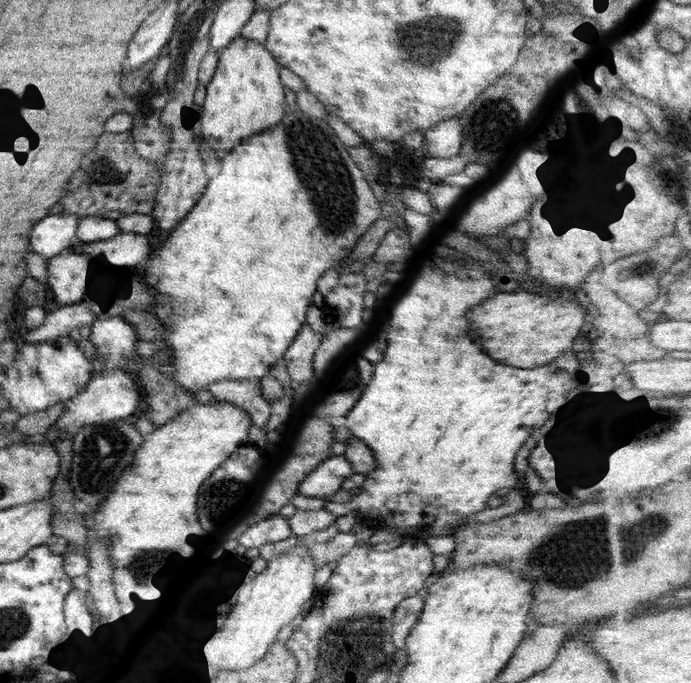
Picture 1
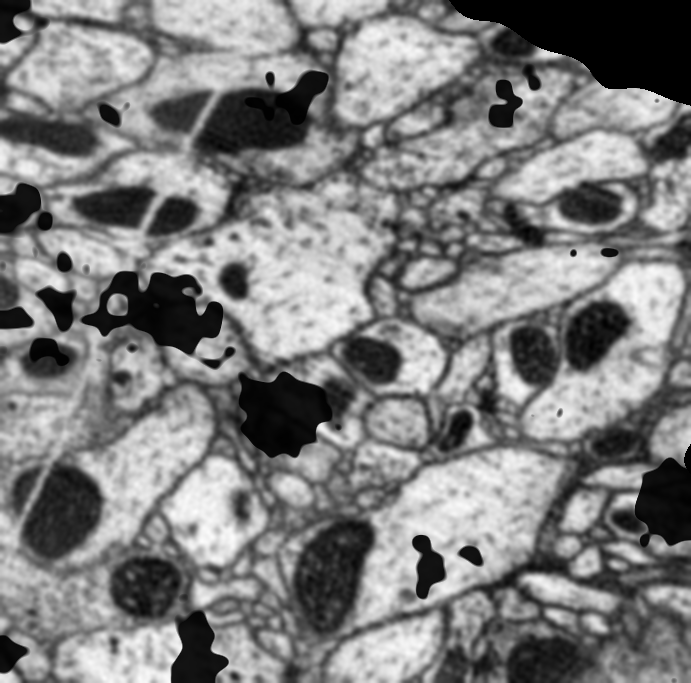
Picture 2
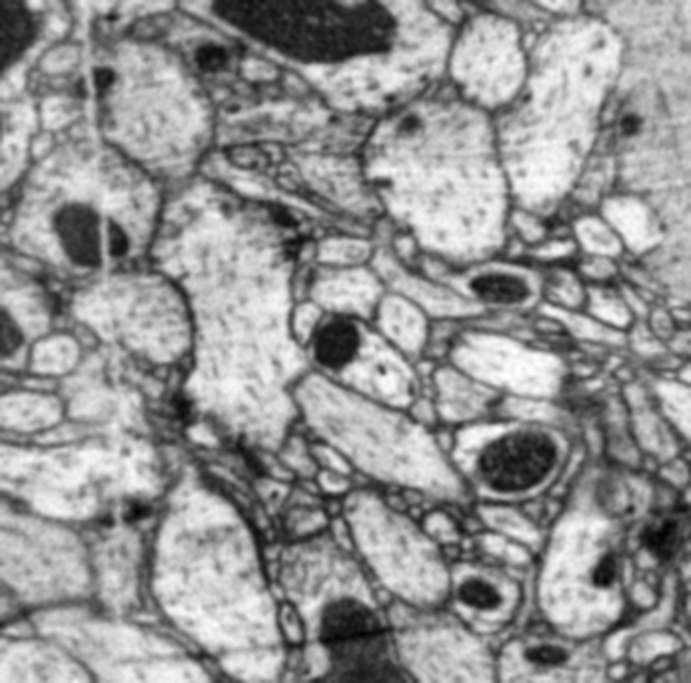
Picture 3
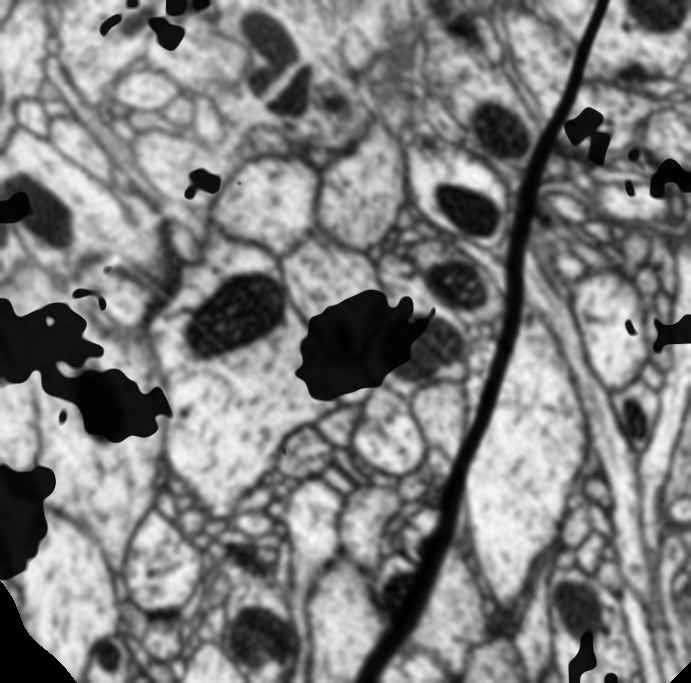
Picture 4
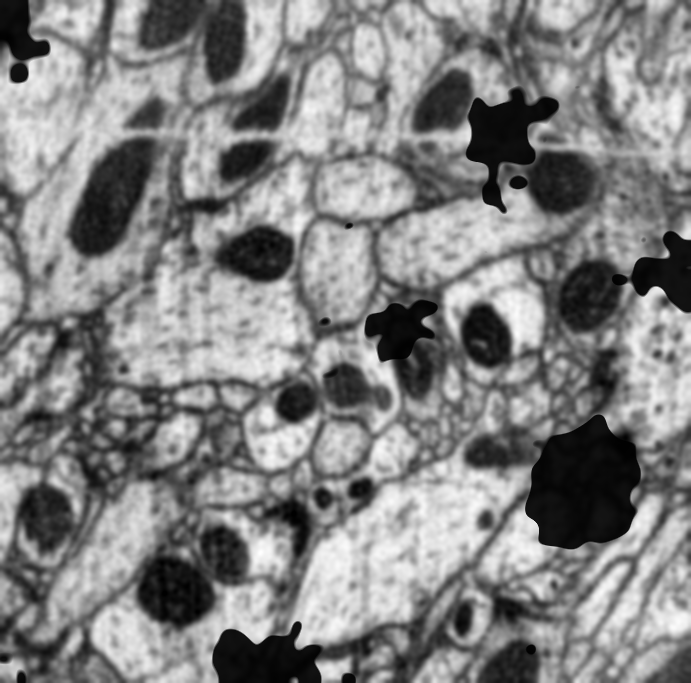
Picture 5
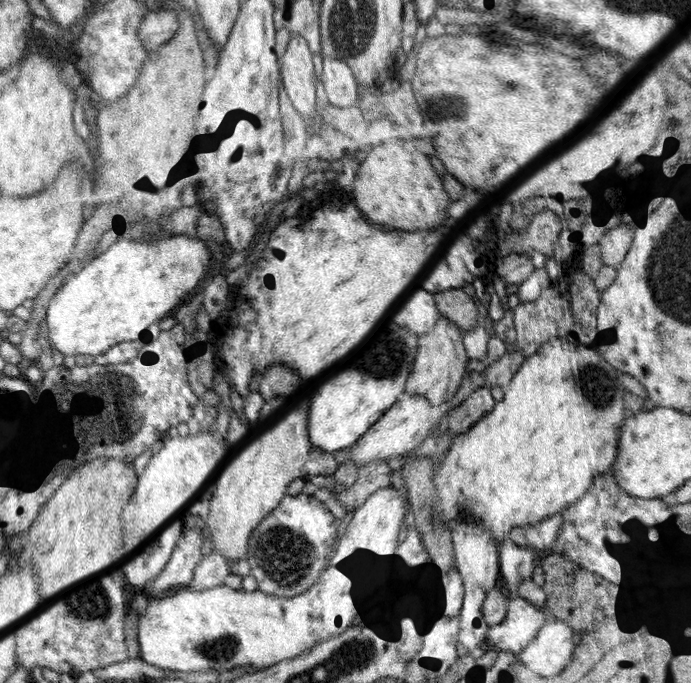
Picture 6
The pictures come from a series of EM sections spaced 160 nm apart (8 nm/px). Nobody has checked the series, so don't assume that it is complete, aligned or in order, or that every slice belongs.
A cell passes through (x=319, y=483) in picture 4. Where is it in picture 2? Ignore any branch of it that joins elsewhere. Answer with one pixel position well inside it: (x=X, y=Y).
(x=425, y=271)

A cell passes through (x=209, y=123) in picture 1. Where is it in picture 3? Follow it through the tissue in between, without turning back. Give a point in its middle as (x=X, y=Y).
(x=487, y=56)

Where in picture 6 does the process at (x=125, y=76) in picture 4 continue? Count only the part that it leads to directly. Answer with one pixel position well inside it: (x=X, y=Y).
(x=337, y=80)

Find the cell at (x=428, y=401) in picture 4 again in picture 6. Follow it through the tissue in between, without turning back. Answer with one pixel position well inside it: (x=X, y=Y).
(x=442, y=362)

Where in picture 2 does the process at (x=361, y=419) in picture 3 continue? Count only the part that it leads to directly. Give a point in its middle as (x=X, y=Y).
(x=532, y=279)

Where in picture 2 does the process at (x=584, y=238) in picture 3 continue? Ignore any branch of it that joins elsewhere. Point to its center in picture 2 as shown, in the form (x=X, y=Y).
(x=593, y=560)

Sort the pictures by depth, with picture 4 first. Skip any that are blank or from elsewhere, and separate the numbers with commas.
4, 5, 2, 1, 6, 3

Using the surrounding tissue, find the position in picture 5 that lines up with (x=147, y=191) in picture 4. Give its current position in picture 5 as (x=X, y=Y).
(x=295, y=111)

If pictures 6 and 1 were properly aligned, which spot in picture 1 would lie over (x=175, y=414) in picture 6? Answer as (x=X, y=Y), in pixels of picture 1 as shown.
(x=349, y=568)

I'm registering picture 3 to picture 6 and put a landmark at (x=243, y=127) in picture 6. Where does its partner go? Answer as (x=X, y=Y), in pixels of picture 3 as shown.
(x=80, y=477)

